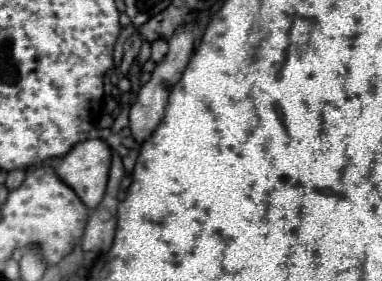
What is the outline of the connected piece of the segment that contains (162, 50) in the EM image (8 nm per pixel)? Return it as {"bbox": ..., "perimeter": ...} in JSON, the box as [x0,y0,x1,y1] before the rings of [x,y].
{"bbox":[152,39,168,61],"perimeter":[[[156,39],[152,41],[152,61],[162,61],[162,57],[168,53],[168,43],[166,39]]]}

